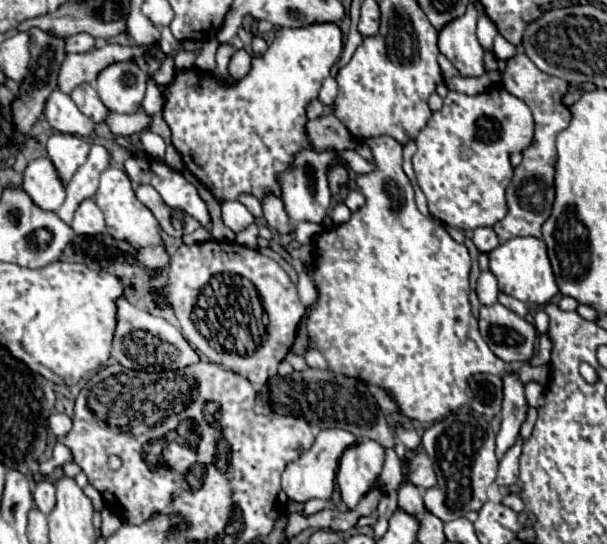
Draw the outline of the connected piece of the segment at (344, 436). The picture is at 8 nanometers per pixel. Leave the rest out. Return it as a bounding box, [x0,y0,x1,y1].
[282,423,356,503]

